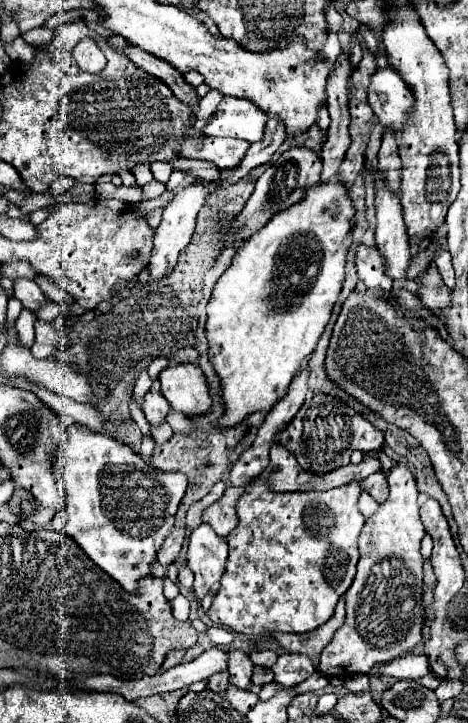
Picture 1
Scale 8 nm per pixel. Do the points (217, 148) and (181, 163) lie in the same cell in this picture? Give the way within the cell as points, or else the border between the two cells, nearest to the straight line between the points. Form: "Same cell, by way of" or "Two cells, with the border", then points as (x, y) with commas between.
Two cells, with the border (180, 157), (194, 160), (206, 160), (218, 166), (222, 170)

